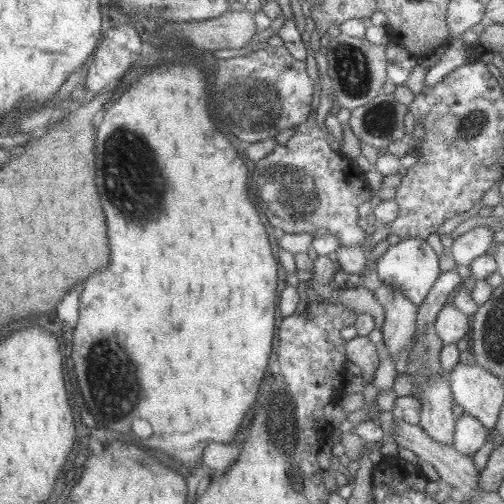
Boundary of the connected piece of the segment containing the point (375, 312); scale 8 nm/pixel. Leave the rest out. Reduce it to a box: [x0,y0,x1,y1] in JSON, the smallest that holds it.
[311,279,384,327]

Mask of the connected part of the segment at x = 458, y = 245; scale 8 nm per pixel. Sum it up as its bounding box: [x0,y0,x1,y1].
[450,226,495,270]

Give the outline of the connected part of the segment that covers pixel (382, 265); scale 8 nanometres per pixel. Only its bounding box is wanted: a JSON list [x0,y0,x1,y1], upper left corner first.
[375,239,438,307]

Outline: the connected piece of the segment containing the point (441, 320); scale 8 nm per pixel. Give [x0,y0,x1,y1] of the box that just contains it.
[434,303,467,344]

